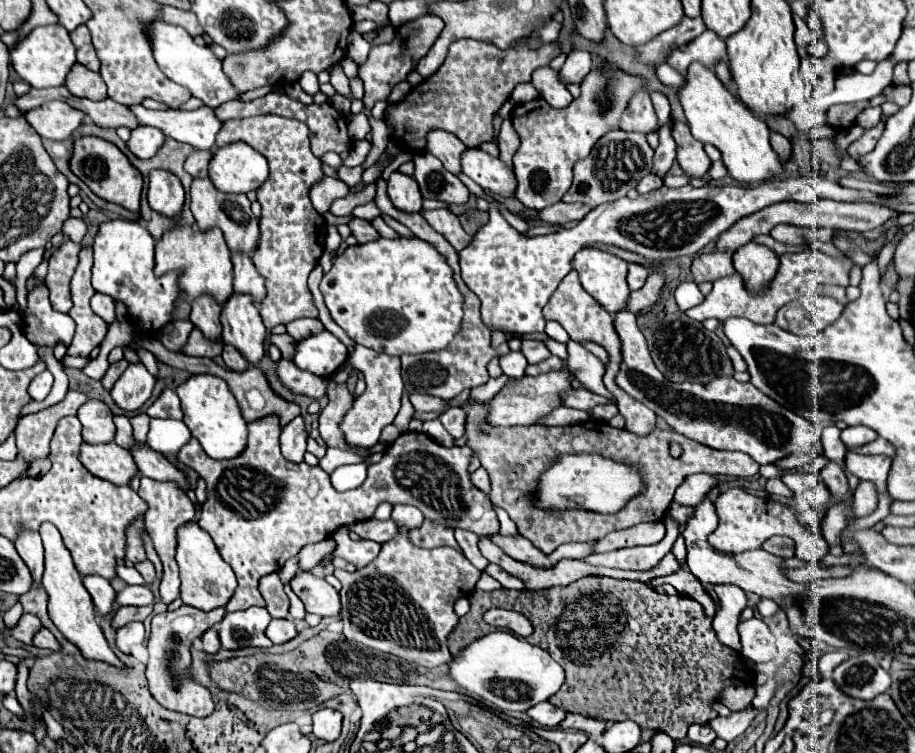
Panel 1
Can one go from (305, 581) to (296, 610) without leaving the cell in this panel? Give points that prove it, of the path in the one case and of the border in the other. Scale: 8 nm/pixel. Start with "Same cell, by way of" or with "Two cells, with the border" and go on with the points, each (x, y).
Two cells, with the border (290, 583), (296, 596), (304, 603), (307, 612)

